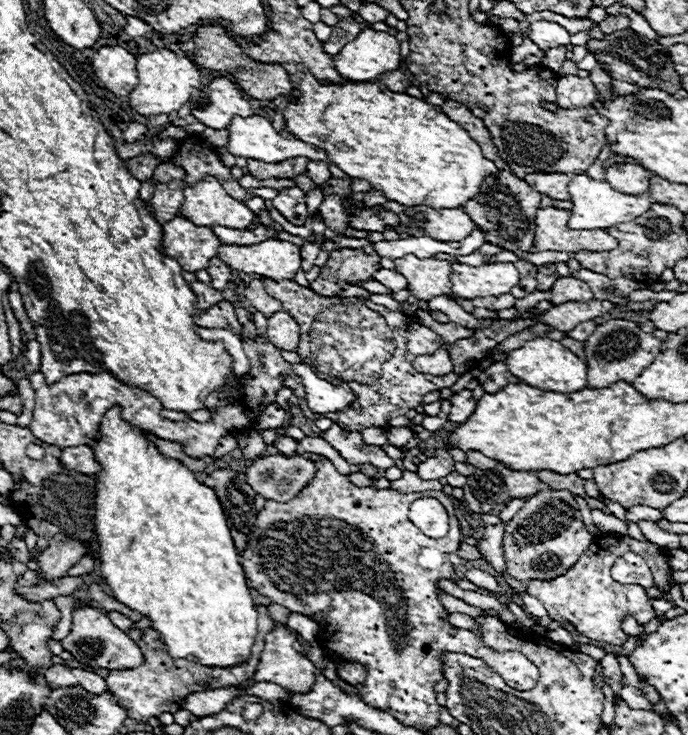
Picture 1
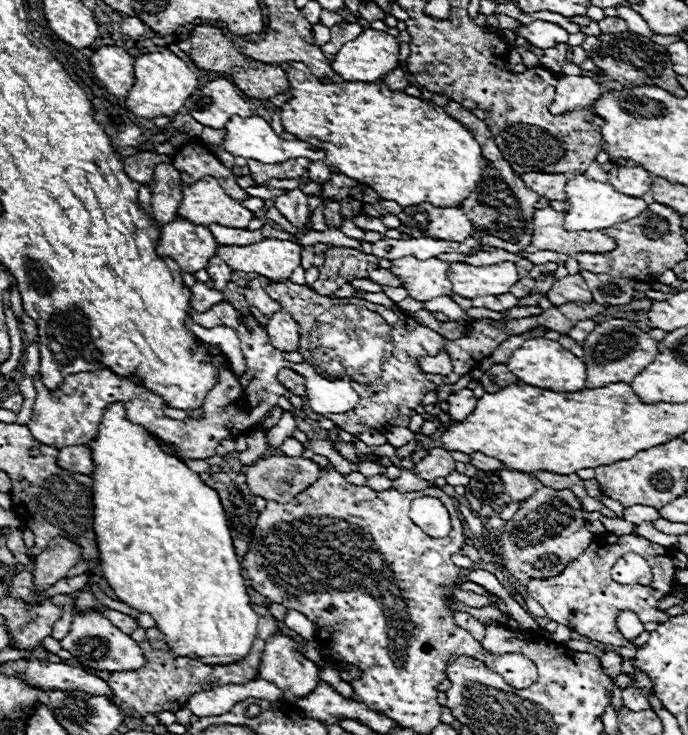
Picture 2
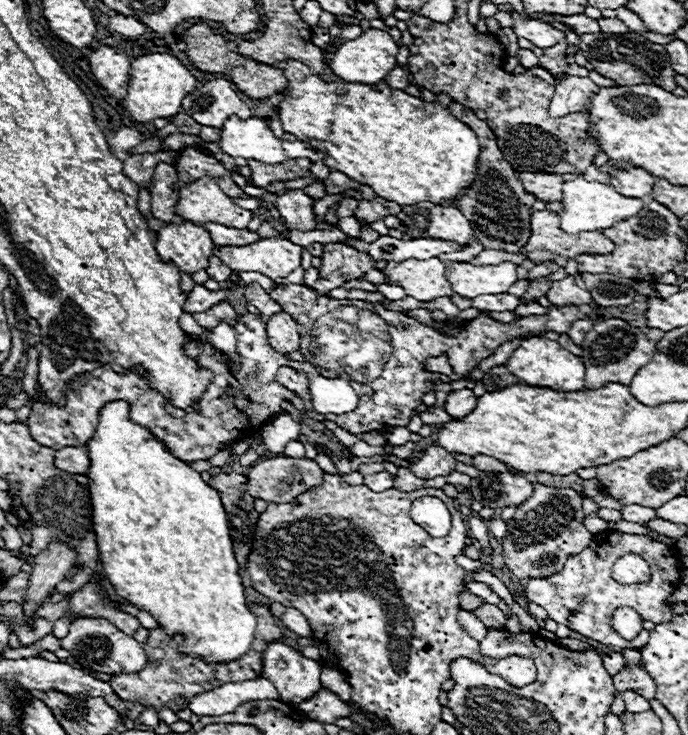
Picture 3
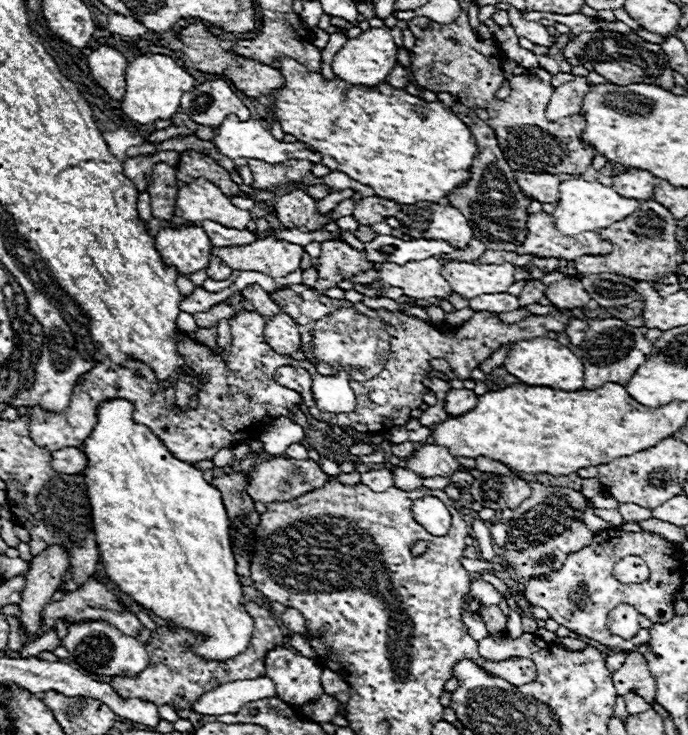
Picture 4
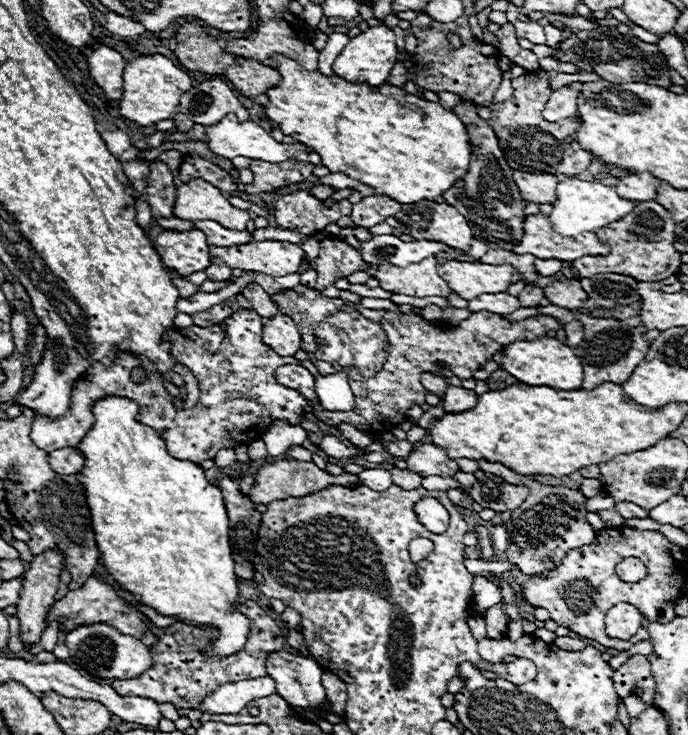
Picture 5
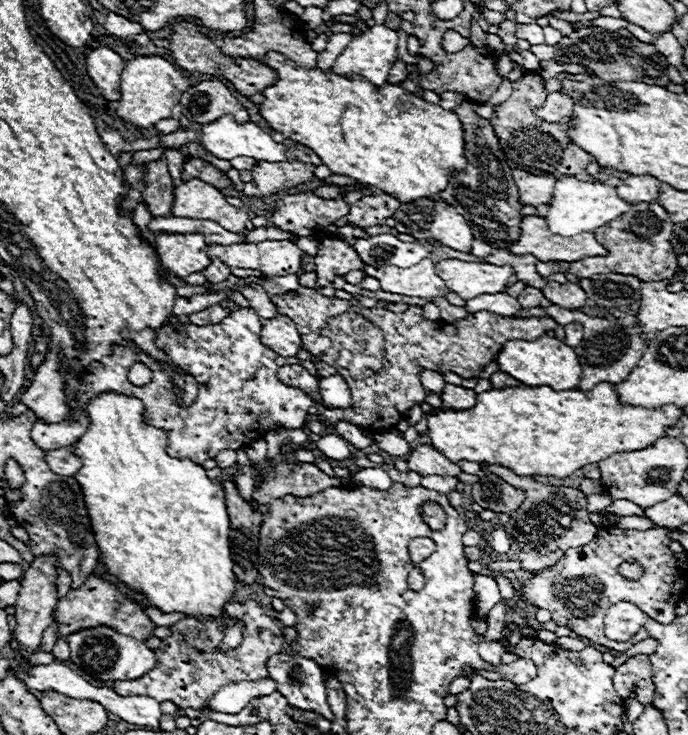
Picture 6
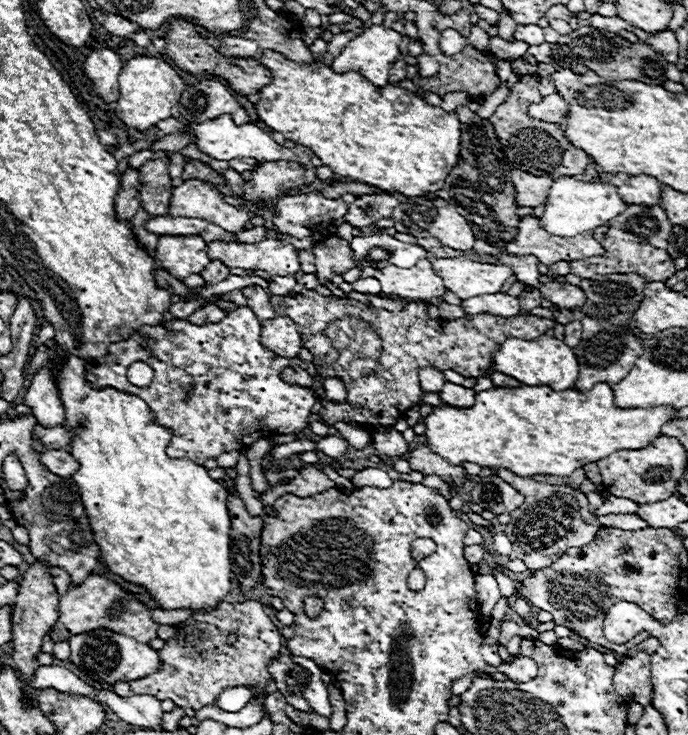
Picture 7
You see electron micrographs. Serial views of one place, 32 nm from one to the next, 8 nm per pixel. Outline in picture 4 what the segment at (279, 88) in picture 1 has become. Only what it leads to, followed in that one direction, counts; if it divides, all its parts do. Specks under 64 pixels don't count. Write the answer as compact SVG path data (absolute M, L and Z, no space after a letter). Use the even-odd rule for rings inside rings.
M188 24L180 30L178 40L182 42L182 48L178 50L180 60L186 68L194 68L206 74L224 74L244 96L248 98L258 98L258 96L268 96L272 90L280 88L284 84L284 78L280 74L280 70L260 64L256 60L250 58L242 58L234 52L228 52L220 46L218 36L212 36L204 24Z

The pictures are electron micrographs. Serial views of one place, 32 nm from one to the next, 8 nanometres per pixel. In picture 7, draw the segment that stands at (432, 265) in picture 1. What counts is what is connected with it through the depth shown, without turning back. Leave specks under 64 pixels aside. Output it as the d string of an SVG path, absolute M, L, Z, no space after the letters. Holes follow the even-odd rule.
M428 260L416 262L412 268L386 266L374 272L374 278L380 282L380 292L398 300L430 300L446 292L442 278L438 278Z

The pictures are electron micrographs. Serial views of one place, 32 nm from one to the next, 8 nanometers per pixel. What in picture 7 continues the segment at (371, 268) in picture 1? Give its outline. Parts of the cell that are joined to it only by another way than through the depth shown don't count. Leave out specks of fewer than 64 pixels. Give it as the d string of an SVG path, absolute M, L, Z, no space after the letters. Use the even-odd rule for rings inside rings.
M328 234L324 240L314 246L316 256L316 276L322 284L332 278L332 274L344 274L348 268L356 268L356 262L350 258L350 246L344 238Z

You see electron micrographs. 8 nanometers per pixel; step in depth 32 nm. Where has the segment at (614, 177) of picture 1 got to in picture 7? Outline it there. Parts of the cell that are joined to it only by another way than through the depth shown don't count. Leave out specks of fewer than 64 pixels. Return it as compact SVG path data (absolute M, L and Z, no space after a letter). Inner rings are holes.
M630 176L618 192L626 204L656 206L660 202L660 188L662 184L652 176Z

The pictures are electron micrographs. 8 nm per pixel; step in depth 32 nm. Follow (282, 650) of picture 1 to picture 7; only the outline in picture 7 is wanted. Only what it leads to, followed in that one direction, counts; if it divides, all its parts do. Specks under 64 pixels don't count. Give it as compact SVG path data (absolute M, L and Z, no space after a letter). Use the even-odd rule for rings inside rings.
M278 656L270 664L270 676L292 708L316 712L326 718L332 714L328 688L320 680L322 670L316 662L300 656Z

